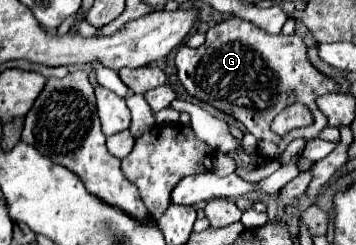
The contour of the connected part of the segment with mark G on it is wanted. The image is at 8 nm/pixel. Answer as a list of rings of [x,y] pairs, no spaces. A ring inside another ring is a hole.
[[[228,18],[212,26],[206,32],[206,42],[198,50],[180,46],[174,64],[188,94],[242,122],[244,128],[258,140],[258,156],[266,160],[278,160],[286,146],[296,138],[318,138],[318,134],[328,126],[328,120],[318,110],[316,98],[322,94],[340,92],[338,82],[330,80],[310,64],[306,56],[306,44],[298,34],[272,36],[240,18]],[[294,102],[304,102],[314,112],[314,124],[310,128],[294,130],[284,138],[274,136],[270,130],[272,120]]]

